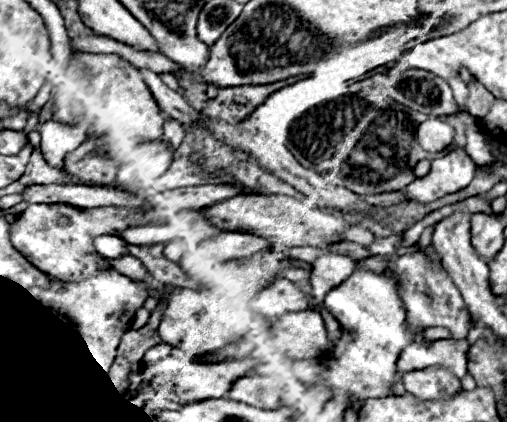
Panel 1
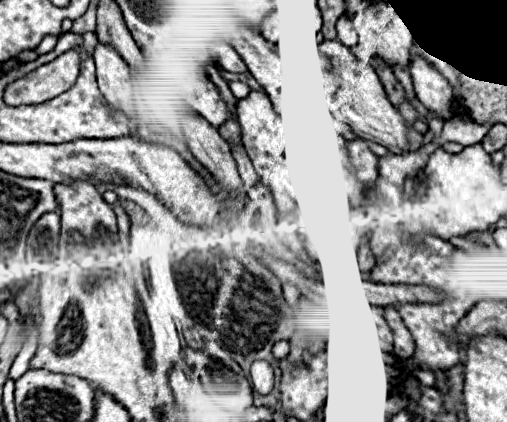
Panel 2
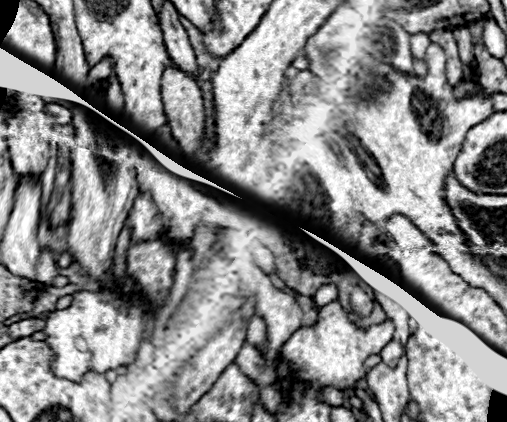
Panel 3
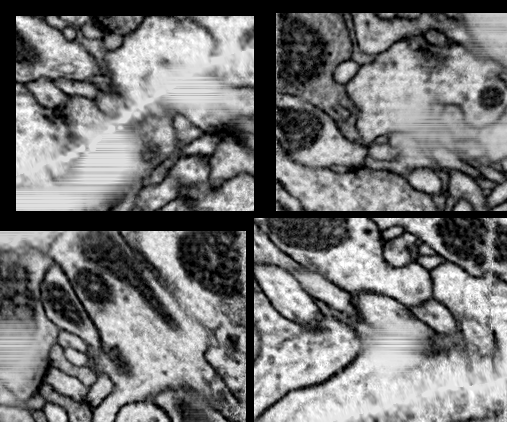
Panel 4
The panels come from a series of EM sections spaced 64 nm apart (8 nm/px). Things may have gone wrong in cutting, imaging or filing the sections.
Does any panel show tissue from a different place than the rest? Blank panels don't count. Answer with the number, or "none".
none

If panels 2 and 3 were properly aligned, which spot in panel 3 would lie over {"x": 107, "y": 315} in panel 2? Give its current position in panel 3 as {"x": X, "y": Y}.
{"x": 396, "y": 140}

